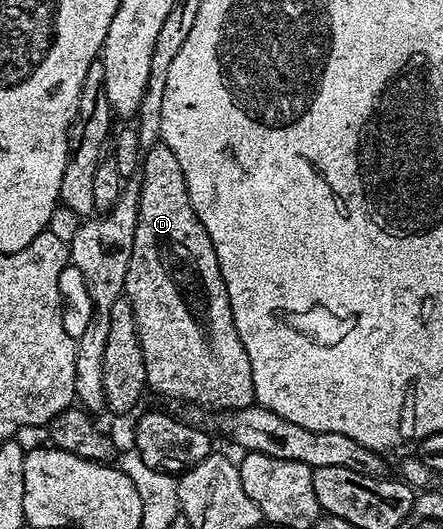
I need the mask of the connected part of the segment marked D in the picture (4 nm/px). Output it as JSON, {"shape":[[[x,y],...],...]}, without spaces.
{"shape":[[[158,142],[144,151],[141,168],[143,179],[141,181],[141,201],[139,202],[139,222],[135,226],[135,246],[131,250],[131,262],[127,266],[123,296],[129,300],[134,308],[138,340],[142,344],[143,360],[146,362],[147,385],[169,400],[186,400],[189,404],[198,404],[199,407],[205,408],[204,410],[248,408],[254,403],[251,362],[247,362],[247,350],[243,350],[243,342],[239,342],[239,330],[235,330],[235,318],[231,314],[231,302],[227,298],[227,286],[223,282],[223,274],[219,270],[219,258],[211,246],[211,238],[207,234],[203,222],[199,222],[199,218],[191,206],[185,175],[183,169],[179,167],[179,158],[175,158],[173,151],[164,142]]]}

